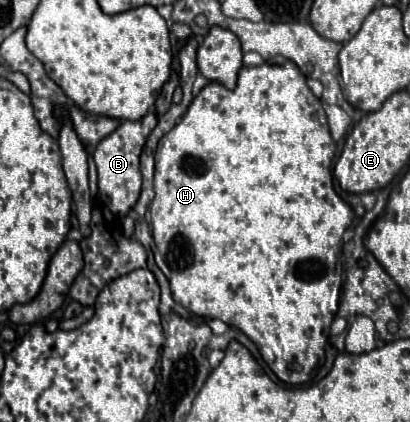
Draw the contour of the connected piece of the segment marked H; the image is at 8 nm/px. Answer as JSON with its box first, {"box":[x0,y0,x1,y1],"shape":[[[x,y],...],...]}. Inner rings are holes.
{"box":[150,61,353,385],"shape":[[[293,61],[283,65],[263,63],[259,67],[243,67],[235,89],[225,89],[221,83],[209,83],[189,105],[187,113],[167,135],[161,137],[155,151],[153,203],[150,204],[152,236],[157,245],[157,267],[165,273],[171,285],[173,299],[195,315],[215,317],[231,327],[241,329],[259,349],[269,369],[289,385],[301,385],[311,379],[317,365],[325,361],[325,343],[329,339],[329,325],[340,303],[343,269],[335,269],[341,249],[341,235],[353,221],[353,211],[333,189],[332,164],[335,157],[335,142],[329,135],[327,117],[321,99],[317,99],[305,83],[305,75]]]}

